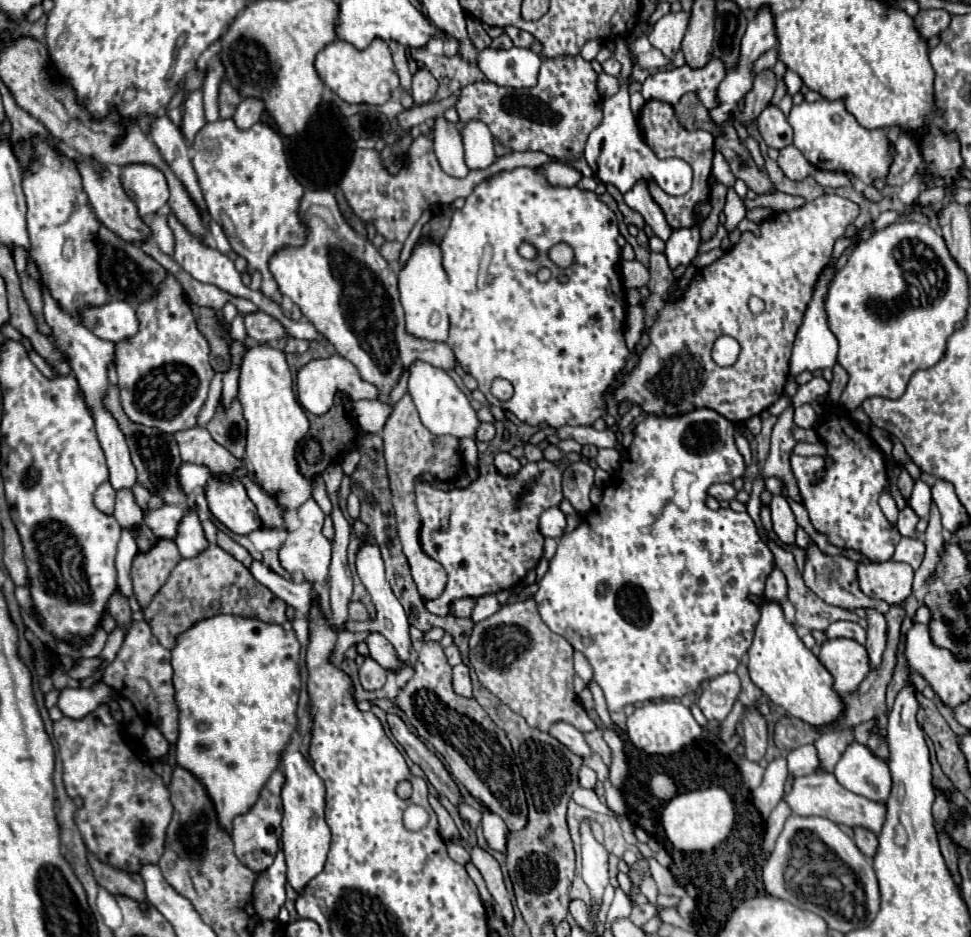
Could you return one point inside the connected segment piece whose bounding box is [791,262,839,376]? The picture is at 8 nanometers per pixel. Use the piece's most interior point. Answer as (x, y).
(815, 347)

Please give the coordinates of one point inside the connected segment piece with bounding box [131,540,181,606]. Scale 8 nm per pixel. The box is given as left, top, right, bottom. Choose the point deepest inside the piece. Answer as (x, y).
(150, 570)

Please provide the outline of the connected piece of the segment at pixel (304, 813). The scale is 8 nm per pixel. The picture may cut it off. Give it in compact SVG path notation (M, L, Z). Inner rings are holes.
M285 750L281 754L285 784L283 784L283 852L287 860L287 882L301 892L305 884L315 878L327 860L329 852L329 826L325 824L325 786L313 766L299 750Z

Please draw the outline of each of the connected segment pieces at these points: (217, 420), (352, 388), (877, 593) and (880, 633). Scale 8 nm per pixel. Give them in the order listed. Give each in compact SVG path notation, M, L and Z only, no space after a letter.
M235 400L229 410L217 408L213 420L207 424L209 434L217 444L223 444L235 458L243 460L245 456L245 418L241 404Z
M343 356L311 360L307 366L301 368L301 372L299 372L299 402L311 414L317 414L317 416L325 414L331 408L331 402L333 402L333 396L337 390L349 394L353 400L361 400L361 398L379 400L379 396L381 396L379 388L375 384L363 380L357 372L357 368L349 360L345 360Z
M893 560L859 564L857 572L861 590L871 598L901 606L913 594L913 568L909 568L909 564Z
M867 610L867 622L869 622L869 628L867 628L865 648L869 652L871 668L879 668L883 660L883 652L887 648L887 622L883 614L875 610Z

